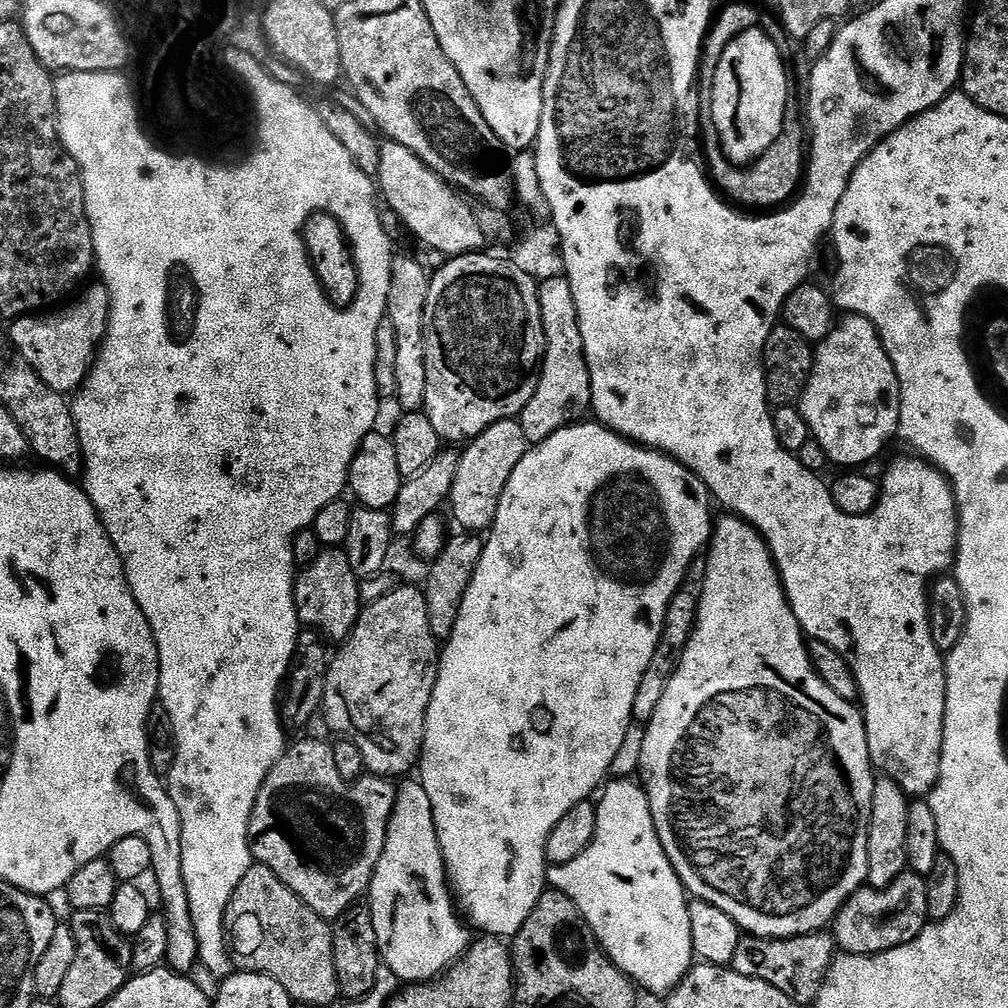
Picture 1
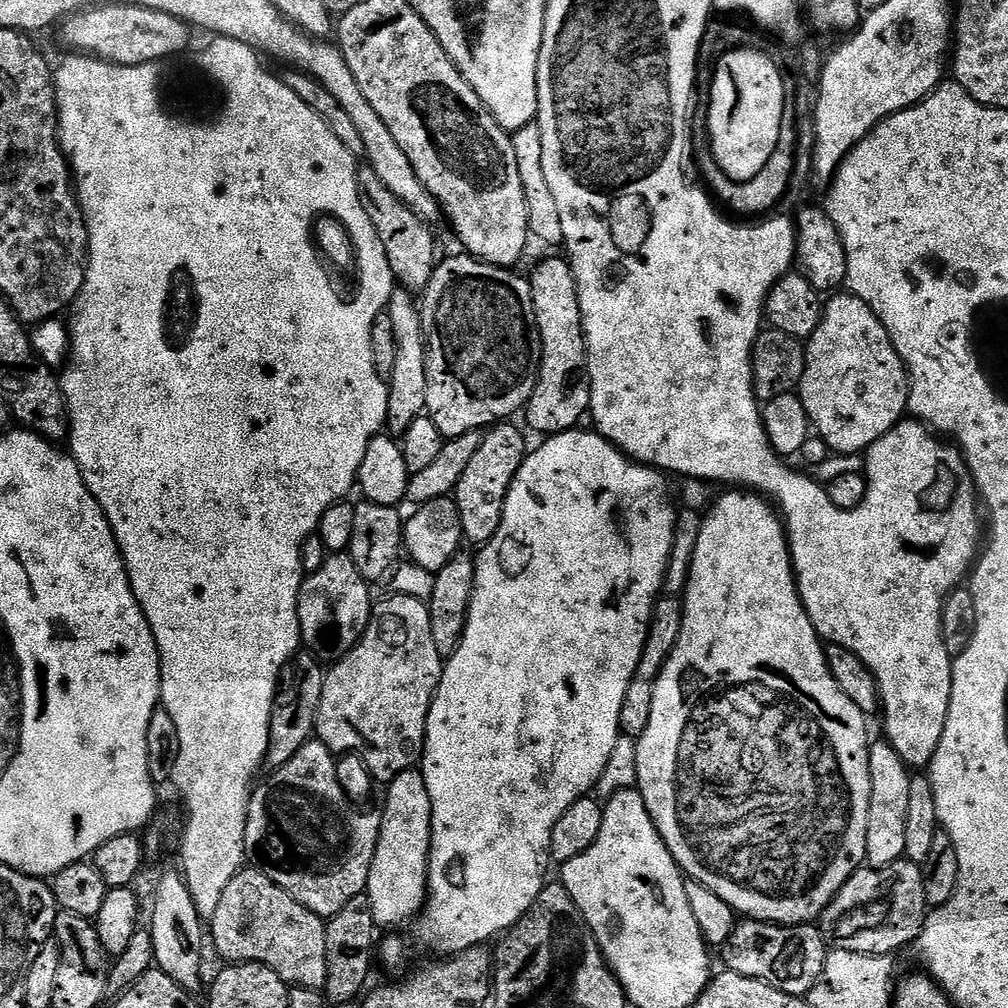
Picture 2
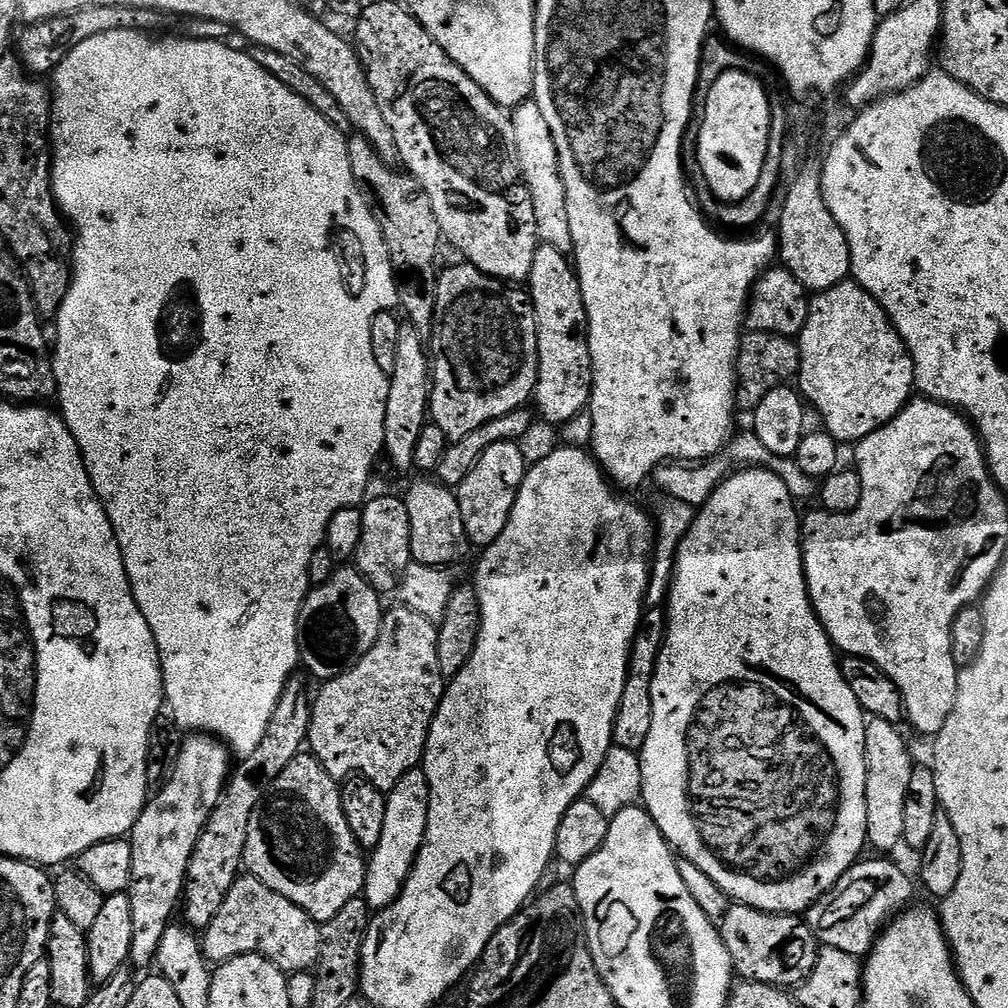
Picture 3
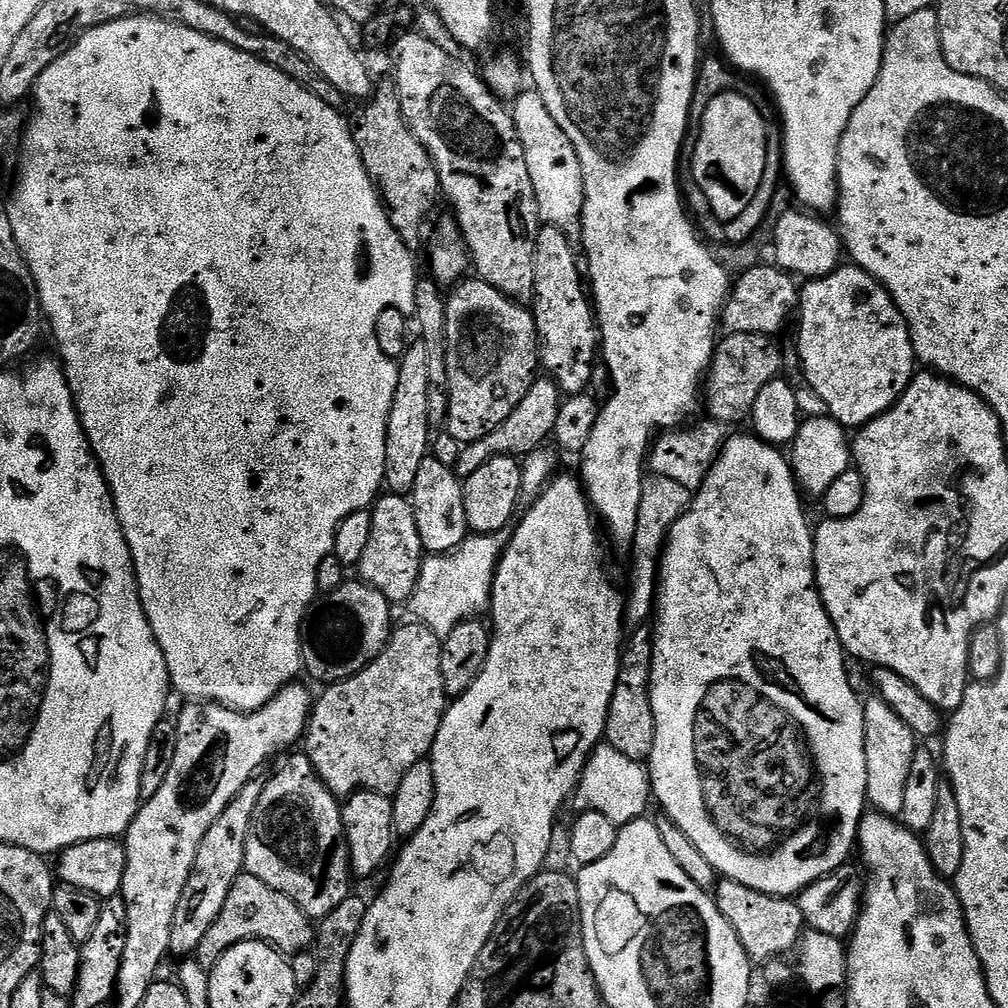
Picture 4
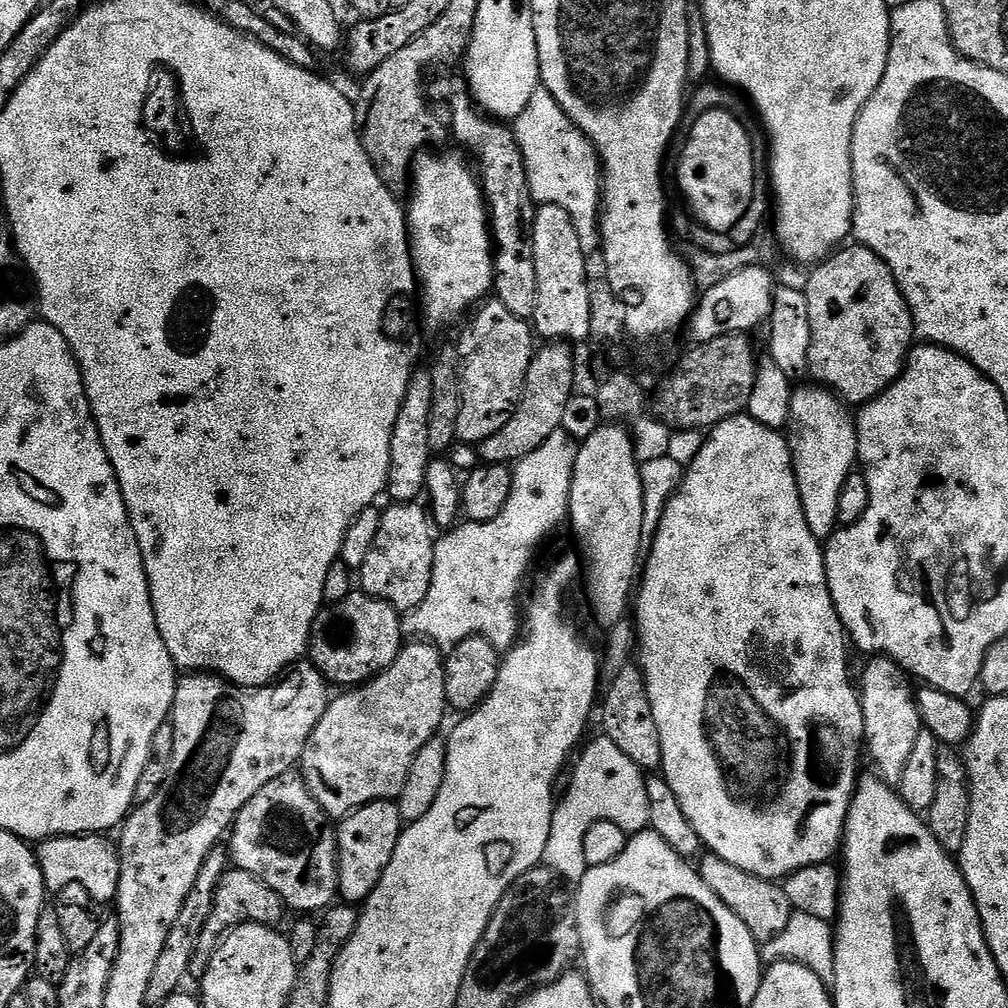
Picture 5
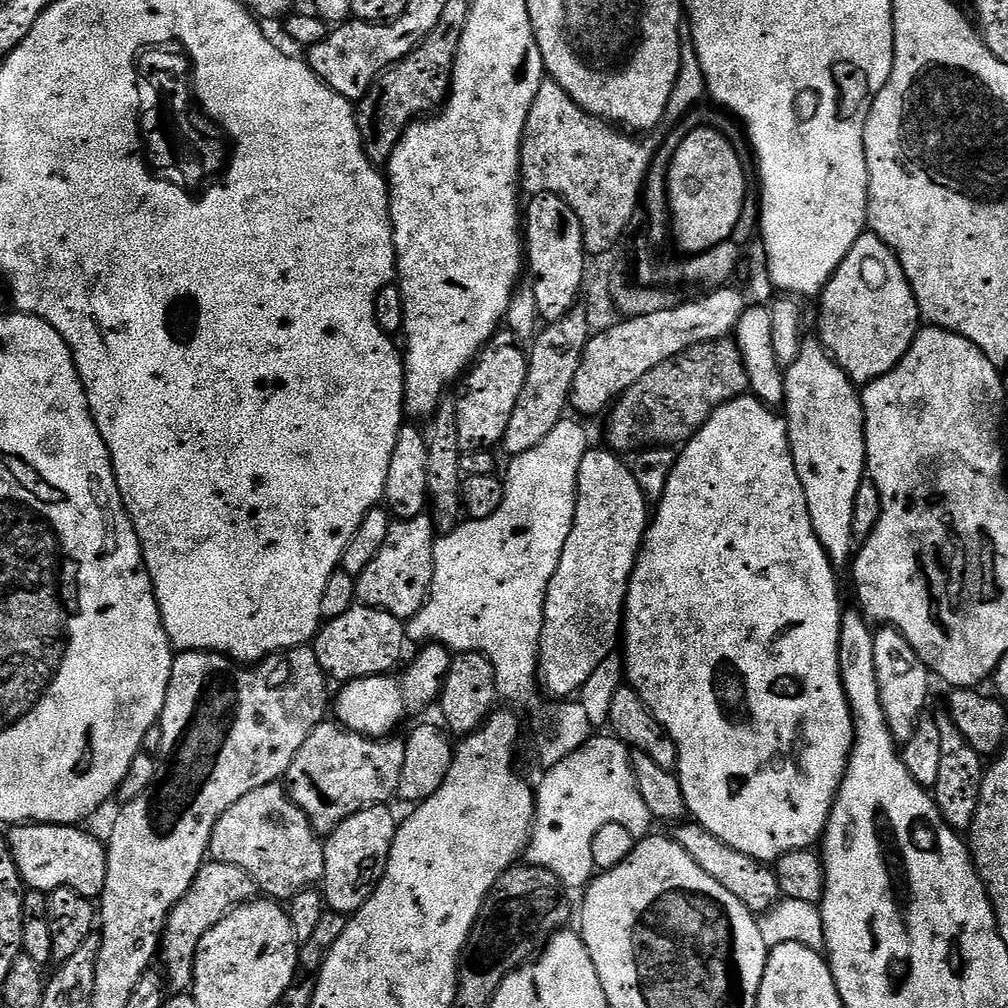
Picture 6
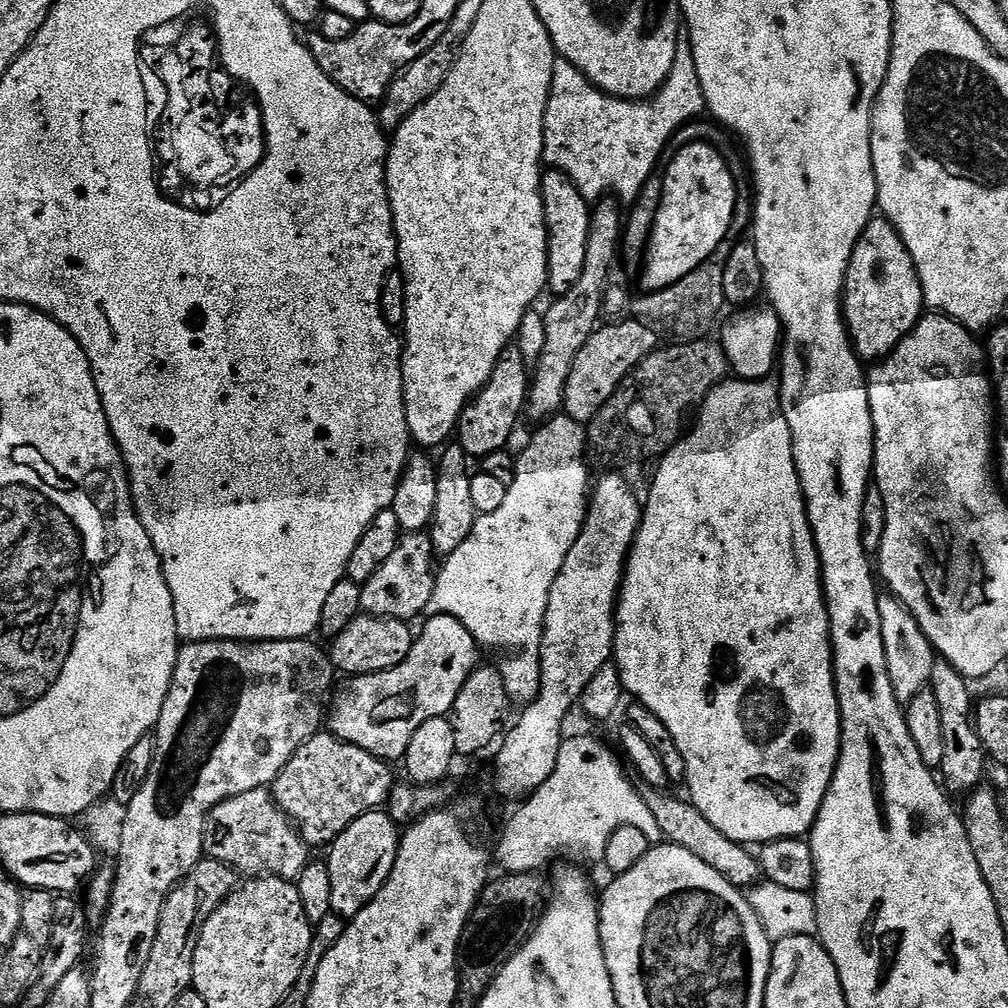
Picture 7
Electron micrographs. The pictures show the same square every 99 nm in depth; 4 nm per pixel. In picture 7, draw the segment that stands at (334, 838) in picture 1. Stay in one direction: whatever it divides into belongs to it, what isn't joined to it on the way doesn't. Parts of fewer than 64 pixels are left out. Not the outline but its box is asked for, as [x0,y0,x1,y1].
[204,788,310,881]

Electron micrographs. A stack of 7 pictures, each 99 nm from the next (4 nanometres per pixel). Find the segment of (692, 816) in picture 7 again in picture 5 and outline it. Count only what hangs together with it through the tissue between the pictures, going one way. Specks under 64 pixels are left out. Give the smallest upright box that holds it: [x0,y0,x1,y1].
[698,851,794,941]

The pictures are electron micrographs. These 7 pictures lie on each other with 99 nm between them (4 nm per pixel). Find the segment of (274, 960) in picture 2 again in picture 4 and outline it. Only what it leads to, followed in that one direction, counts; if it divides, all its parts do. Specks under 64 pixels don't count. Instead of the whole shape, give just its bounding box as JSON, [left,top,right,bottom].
[221,874,314,954]

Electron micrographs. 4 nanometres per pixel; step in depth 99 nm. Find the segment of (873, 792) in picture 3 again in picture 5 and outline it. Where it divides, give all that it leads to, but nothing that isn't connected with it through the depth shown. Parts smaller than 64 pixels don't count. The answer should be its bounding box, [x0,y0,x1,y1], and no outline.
[858,655,922,786]

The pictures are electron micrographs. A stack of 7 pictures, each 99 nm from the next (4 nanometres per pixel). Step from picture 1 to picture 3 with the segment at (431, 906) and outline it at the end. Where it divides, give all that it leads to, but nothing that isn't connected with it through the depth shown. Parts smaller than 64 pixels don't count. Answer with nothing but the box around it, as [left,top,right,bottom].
[363,767,430,909]

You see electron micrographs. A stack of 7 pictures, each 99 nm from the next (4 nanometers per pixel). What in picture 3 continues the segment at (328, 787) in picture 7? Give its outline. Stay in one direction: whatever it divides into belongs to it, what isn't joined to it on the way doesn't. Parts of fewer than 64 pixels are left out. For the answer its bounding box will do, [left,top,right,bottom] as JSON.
[307,606,446,793]

